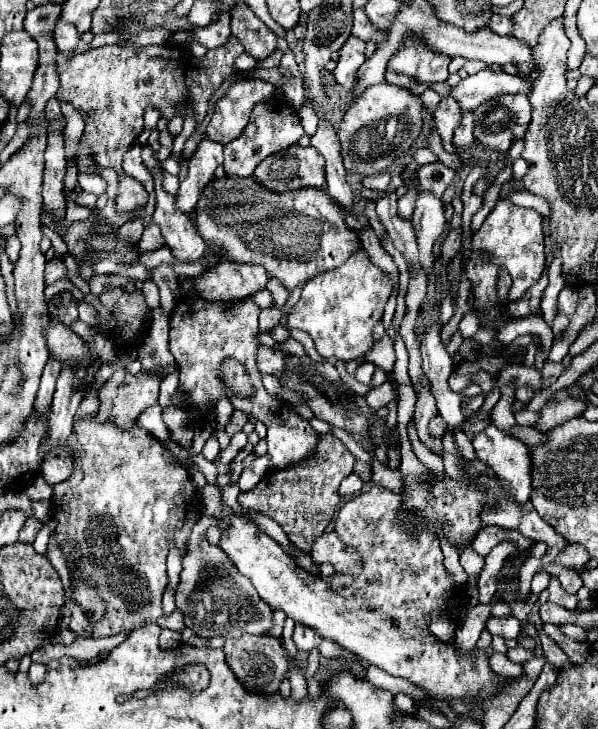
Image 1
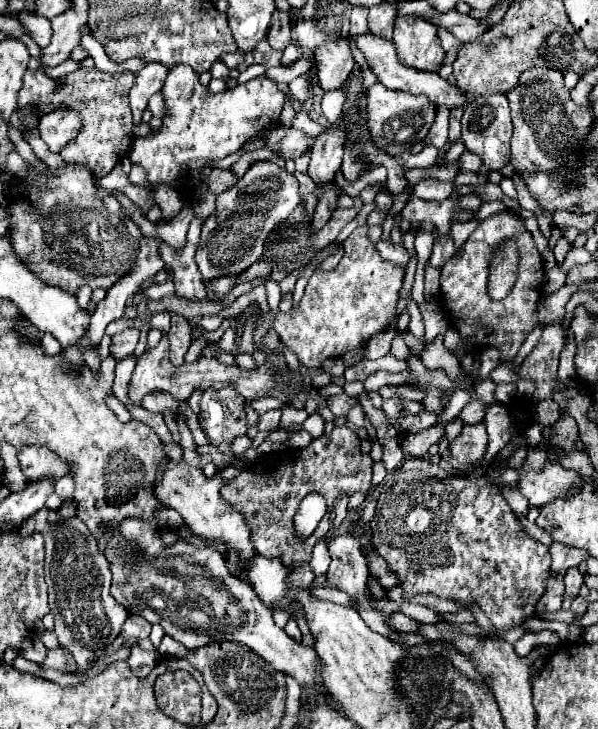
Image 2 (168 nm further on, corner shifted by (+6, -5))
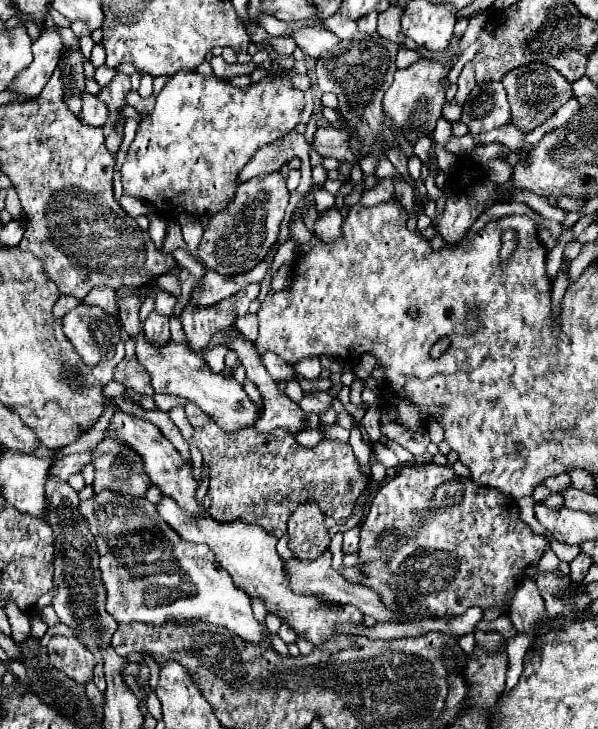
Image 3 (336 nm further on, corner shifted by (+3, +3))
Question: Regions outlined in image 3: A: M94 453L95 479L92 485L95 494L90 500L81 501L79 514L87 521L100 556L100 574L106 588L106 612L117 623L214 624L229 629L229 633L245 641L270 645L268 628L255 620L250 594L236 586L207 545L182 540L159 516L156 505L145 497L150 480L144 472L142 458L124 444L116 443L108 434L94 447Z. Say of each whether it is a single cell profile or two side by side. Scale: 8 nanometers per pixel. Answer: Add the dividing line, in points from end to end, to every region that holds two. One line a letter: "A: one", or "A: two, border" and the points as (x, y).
A: two, border (95, 494), (108, 488), (124, 494), (144, 497)

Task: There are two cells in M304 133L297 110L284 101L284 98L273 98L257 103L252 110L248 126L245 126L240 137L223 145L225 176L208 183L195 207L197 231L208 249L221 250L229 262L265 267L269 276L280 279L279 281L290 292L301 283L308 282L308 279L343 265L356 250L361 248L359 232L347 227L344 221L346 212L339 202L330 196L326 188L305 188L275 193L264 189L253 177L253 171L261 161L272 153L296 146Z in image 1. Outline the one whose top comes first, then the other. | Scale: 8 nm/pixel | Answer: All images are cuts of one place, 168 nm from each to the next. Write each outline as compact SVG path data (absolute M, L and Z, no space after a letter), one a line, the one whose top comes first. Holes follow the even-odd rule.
M273 98L263 103L257 103L252 110L248 126L245 126L240 137L223 145L225 176L244 178L253 176L254 169L261 161L264 161L272 153L296 146L304 133L297 110L284 101L284 98Z
M224 176L220 179L216 178L211 180L211 182L208 183L208 186L204 188L204 192L201 192L200 200L198 201L198 204L196 204L195 214L197 231L208 249L221 250L229 262L249 263L265 267L269 276L280 279L279 281L290 292L293 291L296 286L301 285L301 283L305 284L305 282L308 282L308 279L312 279L312 277L318 274L323 274L326 271L331 271L331 269L336 268L339 265L343 265L345 262L347 262L347 259L349 259L349 257L356 252L356 250L360 250L361 248L359 232L353 231L347 227L344 221L346 212L343 210L343 207L341 207L339 202L330 196L326 188L305 188L295 191L287 191L284 193L275 193L273 191L268 191L268 189L264 189L263 186L260 186L258 180L253 176L248 176L246 178Z

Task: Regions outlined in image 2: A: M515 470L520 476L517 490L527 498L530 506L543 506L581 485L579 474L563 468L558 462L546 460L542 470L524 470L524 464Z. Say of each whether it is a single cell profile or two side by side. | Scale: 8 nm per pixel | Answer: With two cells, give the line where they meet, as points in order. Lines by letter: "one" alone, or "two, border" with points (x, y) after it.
A: one

